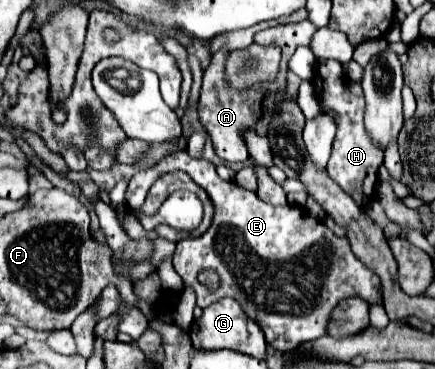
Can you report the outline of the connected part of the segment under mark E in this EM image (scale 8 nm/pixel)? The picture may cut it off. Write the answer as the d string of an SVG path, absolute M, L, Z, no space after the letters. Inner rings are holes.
M178 151L174 155L164 157L152 169L138 171L128 185L126 203L132 209L138 209L144 203L144 197L146 197L148 189L152 187L152 183L160 175L170 173L174 169L188 173L194 179L194 183L198 183L208 193L208 197L212 199L212 205L214 205L214 219L212 219L212 225L206 229L206 233L202 233L196 239L178 241L176 253L174 253L174 269L184 279L184 285L192 287L196 291L196 305L198 307L204 309L222 297L234 297L240 303L242 311L252 321L256 321L260 325L262 333L266 335L266 343L272 349L290 351L290 349L298 347L298 343L318 339L326 333L328 315L338 305L340 299L360 295L368 303L378 301L380 279L370 267L366 267L360 259L356 259L356 255L350 249L348 237L334 235L320 219L312 217L304 207L290 205L290 203L286 203L282 207L272 207L272 205L260 201L254 191L242 189L234 181L222 181L216 175L216 167L210 161L192 159L186 151ZM206 269L212 269L218 273L218 277L220 277L218 289L210 289L204 283L200 285L196 281L196 275Z

